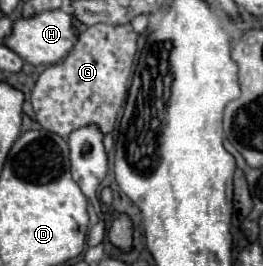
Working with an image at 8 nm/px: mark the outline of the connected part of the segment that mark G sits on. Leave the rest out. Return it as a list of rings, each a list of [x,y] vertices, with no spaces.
[[[97,23],[87,27],[73,51],[61,61],[47,67],[33,89],[31,103],[35,117],[45,131],[67,139],[75,127],[87,123],[99,125],[103,133],[111,133],[115,117],[127,97],[127,79],[137,51],[137,35],[131,25]]]

